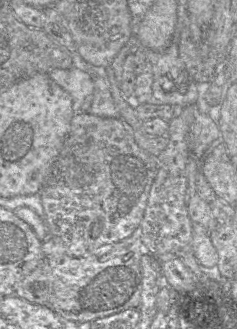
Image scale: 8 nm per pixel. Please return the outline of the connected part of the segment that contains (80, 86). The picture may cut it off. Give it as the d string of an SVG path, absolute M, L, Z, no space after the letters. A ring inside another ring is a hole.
M71 67L69 69L52 69L47 72L49 77L68 92L72 99L72 108L75 114L85 100L94 94L95 84L93 78L86 72Z

